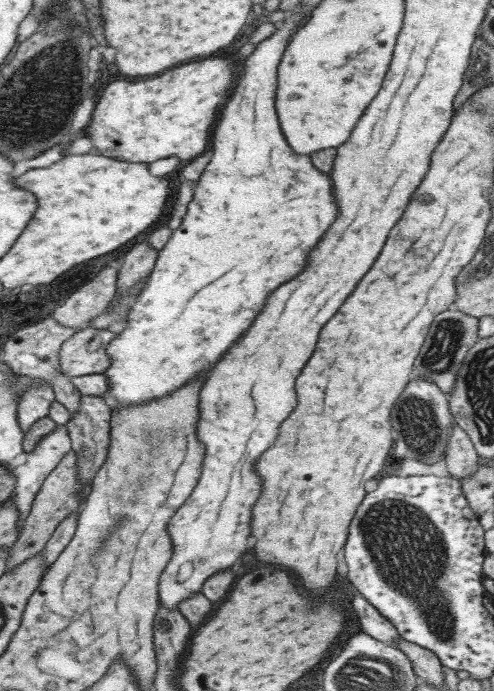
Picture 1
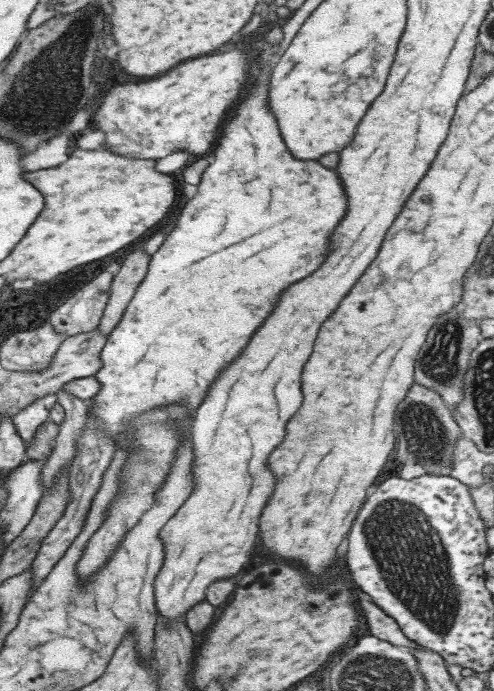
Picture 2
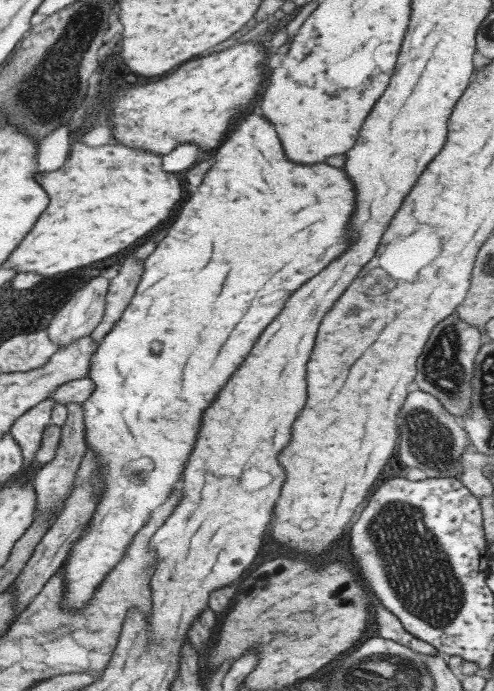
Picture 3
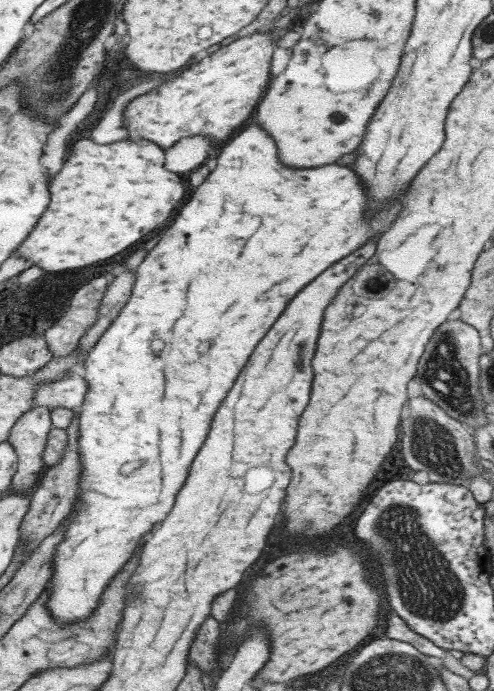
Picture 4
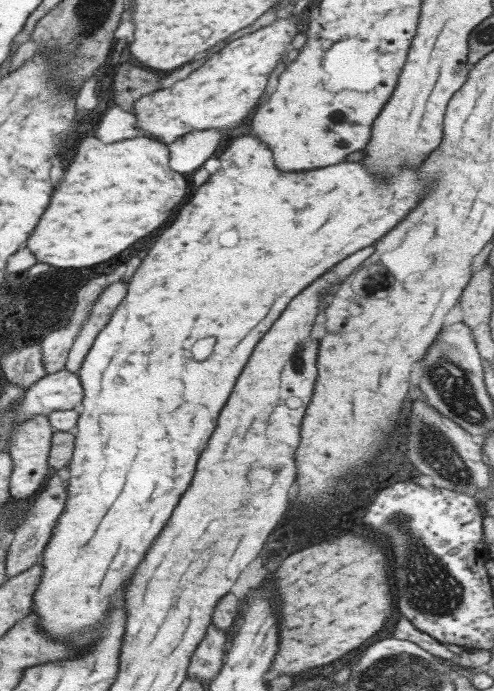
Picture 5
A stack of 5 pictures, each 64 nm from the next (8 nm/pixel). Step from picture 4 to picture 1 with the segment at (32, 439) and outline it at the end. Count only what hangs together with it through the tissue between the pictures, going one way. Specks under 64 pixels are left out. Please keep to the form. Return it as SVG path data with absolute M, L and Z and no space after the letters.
M33 384L21 399L17 402L17 424L25 434L33 422L47 416L51 403L55 401L52 388L48 386L37 386Z

